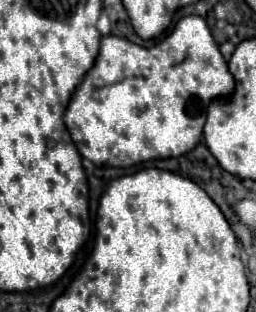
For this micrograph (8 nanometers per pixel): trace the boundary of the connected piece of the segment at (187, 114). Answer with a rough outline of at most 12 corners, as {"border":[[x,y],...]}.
{"border":[[207,22],[103,36],[65,110],[81,156],[129,168],[201,142],[235,80]]}

